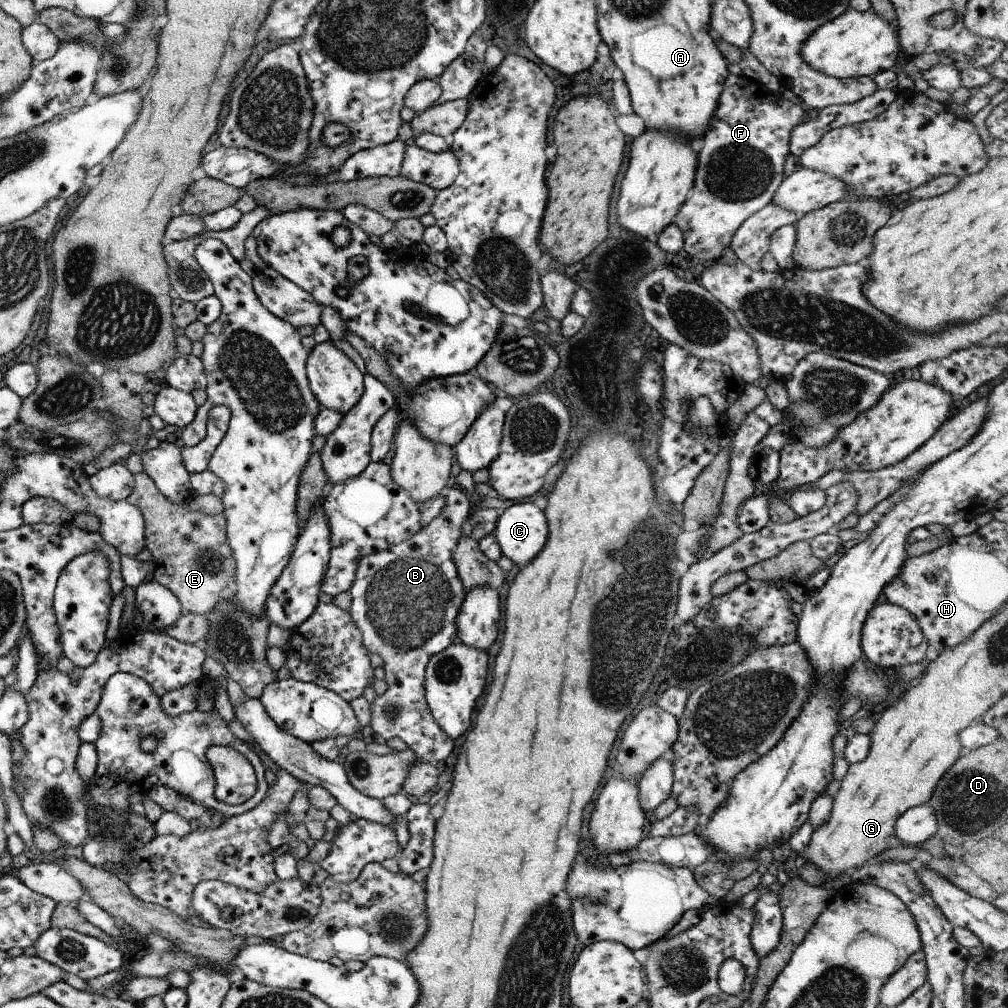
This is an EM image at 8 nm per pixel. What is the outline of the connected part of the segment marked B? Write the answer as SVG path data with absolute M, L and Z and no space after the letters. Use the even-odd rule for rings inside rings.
M452 482L445 491L445 504L440 514L412 538L388 550L361 558L349 590L351 596L349 612L354 624L362 632L362 642L366 650L378 654L384 660L387 689L370 705L372 710L370 726L376 734L380 734L386 740L392 737L401 738L414 754L418 754L422 762L431 765L437 765L441 760L448 758L454 750L454 741L438 726L430 712L425 695L425 672L430 658L450 646L455 639L458 640L456 618L466 596L465 586L460 580L452 554L456 550L458 540L463 536L462 524L469 518L470 503L465 490ZM390 708L398 710L398 714L386 714L386 710ZM384 722L390 728L380 728L380 724Z

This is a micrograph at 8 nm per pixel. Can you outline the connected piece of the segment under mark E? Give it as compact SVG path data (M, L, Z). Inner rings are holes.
M145 471L134 474L134 480L134 488L127 501L136 506L144 517L144 540L156 564L153 578L178 598L184 612L200 615L210 612L220 600L220 596L231 587L236 570L234 555L226 538L224 513L212 516L188 510L187 498L177 502L171 501L156 488L152 478Z

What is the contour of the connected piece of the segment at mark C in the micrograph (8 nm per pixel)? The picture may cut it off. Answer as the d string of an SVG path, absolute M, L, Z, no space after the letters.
M518 502L501 510L492 534L506 558L528 564L548 540L548 522L540 508Z

